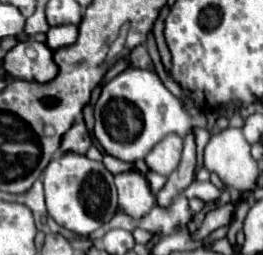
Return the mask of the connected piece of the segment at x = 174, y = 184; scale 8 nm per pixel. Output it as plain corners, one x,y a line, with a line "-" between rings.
190,130
184,138
184,152
178,168
168,176
166,186
156,194
160,206
168,206
174,196
178,196
194,178
194,168
196,168
196,140
194,132

